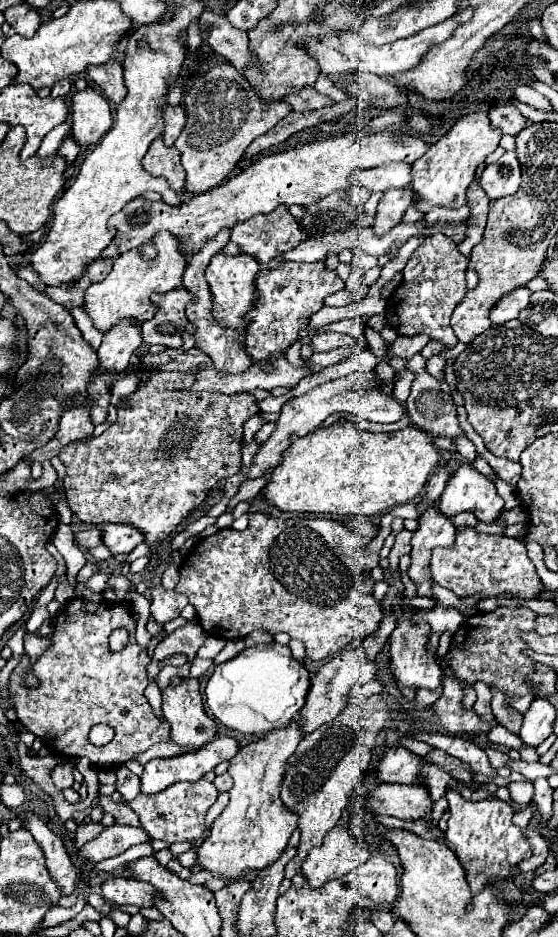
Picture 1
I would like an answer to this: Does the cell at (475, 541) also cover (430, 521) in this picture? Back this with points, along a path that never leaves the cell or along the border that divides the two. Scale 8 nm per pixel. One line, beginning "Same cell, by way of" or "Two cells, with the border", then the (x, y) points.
Two cells, with the border (433, 582), (430, 571), (432, 551), (436, 547), (451, 546), (451, 544), (455, 541), (456, 535), (458, 534)

